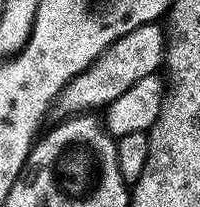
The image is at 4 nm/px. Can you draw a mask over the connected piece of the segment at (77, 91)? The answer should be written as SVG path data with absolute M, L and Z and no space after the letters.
M150 23L135 27L135 31L127 31L115 43L111 43L90 65L79 75L72 77L61 88L57 100L53 102L52 116L57 119L75 117L86 111L101 111L110 105L127 87L139 83L139 79L152 77L162 68L165 60L167 33L160 24Z

